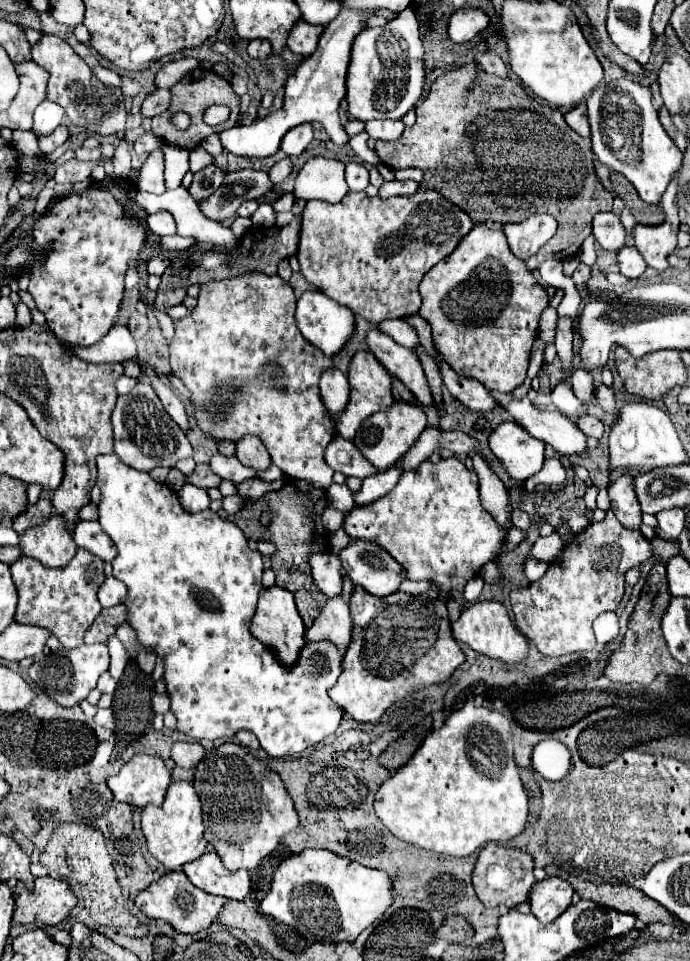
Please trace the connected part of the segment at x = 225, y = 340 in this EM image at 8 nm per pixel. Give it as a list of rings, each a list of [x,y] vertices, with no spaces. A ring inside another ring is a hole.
[[[253,272],[203,284],[191,316],[175,322],[175,336],[169,346],[171,372],[191,390],[195,420],[207,436],[237,442],[245,434],[255,434],[267,446],[273,464],[289,478],[307,480],[315,488],[327,490],[333,482],[333,470],[323,460],[323,452],[337,430],[319,398],[317,384],[321,366],[327,370],[331,358],[307,342],[297,330],[293,320],[295,302],[291,284],[278,275]]]

